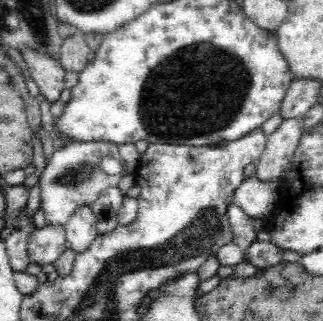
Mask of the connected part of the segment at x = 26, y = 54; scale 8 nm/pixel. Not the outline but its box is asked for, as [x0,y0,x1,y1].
[20,49,65,103]

